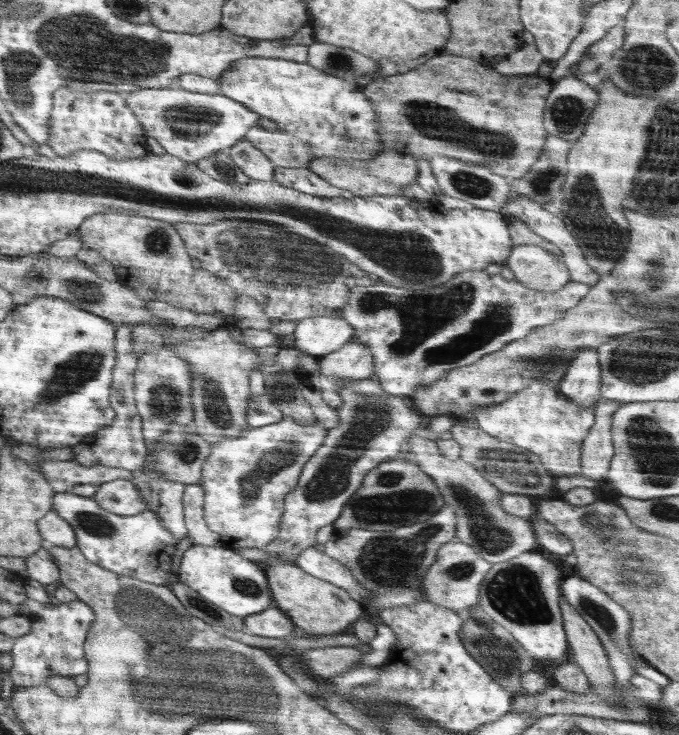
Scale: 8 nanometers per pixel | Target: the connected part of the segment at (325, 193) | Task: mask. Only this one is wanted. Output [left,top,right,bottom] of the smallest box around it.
[273,166,354,200]

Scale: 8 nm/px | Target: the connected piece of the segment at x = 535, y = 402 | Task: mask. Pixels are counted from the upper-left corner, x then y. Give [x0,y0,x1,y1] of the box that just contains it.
[473,380,595,478]

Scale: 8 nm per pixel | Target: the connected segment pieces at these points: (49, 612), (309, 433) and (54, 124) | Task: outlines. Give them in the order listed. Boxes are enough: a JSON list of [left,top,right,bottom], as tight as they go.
[[10,600,95,688],[200,417,328,549],[47,88,149,158]]

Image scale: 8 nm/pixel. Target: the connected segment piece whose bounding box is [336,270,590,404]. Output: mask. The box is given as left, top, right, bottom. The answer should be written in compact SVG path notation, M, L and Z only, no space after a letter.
M469 270L463 271L459 275L452 277L447 283L444 283L444 285L440 286L438 289L430 291L410 291L403 287L396 288L396 286L388 286L388 284L384 284L384 282L380 282L380 284L376 283L373 286L368 287L356 286L352 291L348 292L348 301L346 301L346 305L344 305L342 309L338 309L336 314L337 316L340 316L340 318L344 318L344 320L352 326L353 335L349 342L357 342L365 344L364 346L368 346L368 350L370 350L374 362L373 376L376 376L380 383L379 387L385 393L402 397L406 402L410 401L412 404L412 396L416 389L419 389L420 387L426 389L427 386L431 385L435 380L444 377L449 370L475 364L480 360L480 358L486 356L486 354L498 352L500 348L504 348L508 343L526 337L532 330L548 326L548 324L552 324L552 322L558 322L558 320L564 318L564 312L568 312L568 310L577 306L581 302L581 299L584 299L584 297L589 294L589 291L590 286L586 286L584 283L570 281L558 292L540 292L524 286L522 282L517 282L516 279L506 280L500 274L492 275L485 270Z

